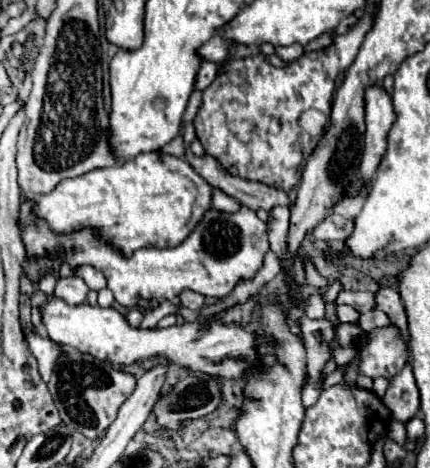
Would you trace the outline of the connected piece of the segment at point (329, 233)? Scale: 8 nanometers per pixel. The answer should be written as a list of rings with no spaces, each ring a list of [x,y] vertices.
[[[329,213],[313,231],[311,237],[313,239],[321,239],[321,241],[345,241],[353,231],[353,221],[337,215],[337,213]]]

